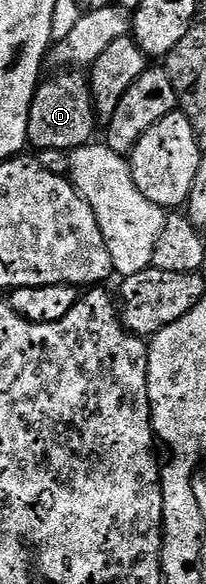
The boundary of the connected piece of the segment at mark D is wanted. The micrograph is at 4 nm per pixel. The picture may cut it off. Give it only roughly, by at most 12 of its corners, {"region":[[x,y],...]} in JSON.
{"region":[[59,70],[35,90],[27,144],[70,154],[96,139],[91,81]]}

